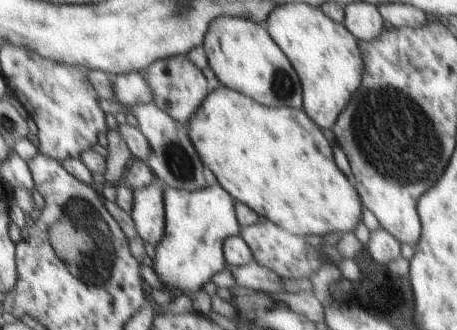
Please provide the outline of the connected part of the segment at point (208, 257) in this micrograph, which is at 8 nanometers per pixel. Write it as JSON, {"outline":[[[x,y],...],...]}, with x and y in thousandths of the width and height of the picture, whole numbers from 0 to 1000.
{"outline":[[[481,564],[444,567],[435,579],[389,579],[374,567],[359,567],[359,636],[365,642],[365,694],[359,721],[339,748],[339,779],[333,782],[333,812],[350,848],[379,876],[425,900],[427,885],[444,879],[444,867],[497,812],[490,785],[492,730],[510,712],[523,712],[527,685],[516,648],[514,603]]]}

